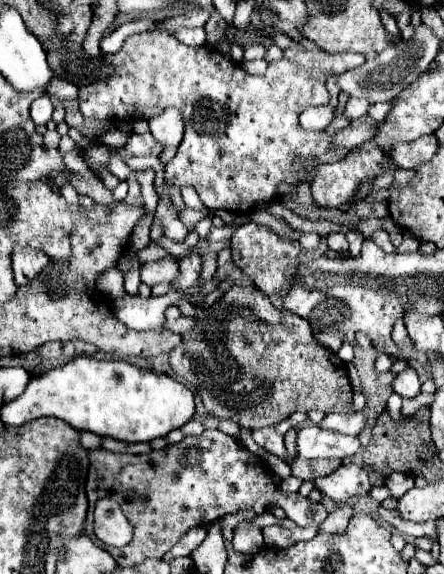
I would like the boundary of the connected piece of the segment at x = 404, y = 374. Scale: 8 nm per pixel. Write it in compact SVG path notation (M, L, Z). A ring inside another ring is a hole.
M407 363L407 367L393 379L391 383L393 391L397 391L401 397L417 397L421 393L421 381L417 371Z

